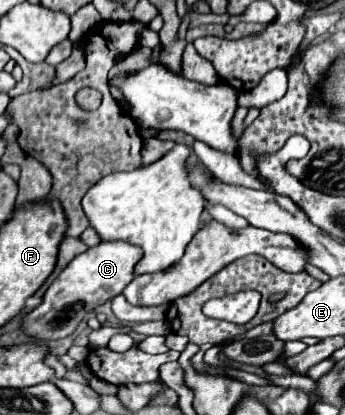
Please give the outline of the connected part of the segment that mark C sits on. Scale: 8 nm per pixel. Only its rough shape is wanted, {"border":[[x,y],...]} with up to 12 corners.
{"border":[[98,243],[74,257],[22,319],[24,335],[72,335],[122,293],[142,253]]}

